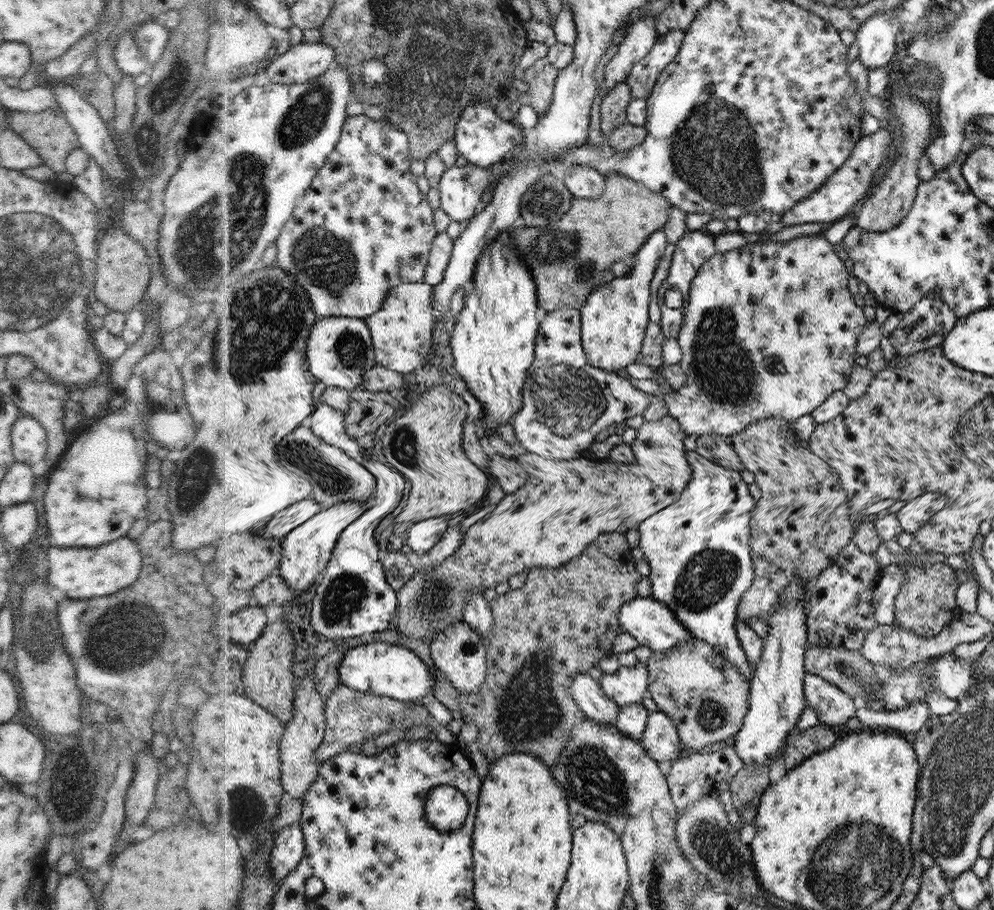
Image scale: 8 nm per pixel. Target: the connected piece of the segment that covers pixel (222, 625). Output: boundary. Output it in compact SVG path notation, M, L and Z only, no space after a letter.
M264 606L245 608L231 617L216 617L212 630L218 638L232 638L236 643L251 647L263 637L268 626Z

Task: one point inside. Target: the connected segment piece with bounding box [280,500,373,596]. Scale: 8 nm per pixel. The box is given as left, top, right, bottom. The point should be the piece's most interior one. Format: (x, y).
(308, 550)

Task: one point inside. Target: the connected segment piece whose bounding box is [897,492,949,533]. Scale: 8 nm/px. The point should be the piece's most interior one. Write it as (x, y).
(915, 513)

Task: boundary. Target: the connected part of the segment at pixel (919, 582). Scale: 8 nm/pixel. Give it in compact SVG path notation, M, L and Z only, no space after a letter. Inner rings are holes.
M903 562L899 564L906 572L906 580L896 595L894 612L897 625L920 638L938 636L954 617L963 613L956 603L956 591L959 586L956 569L946 562L929 566Z

